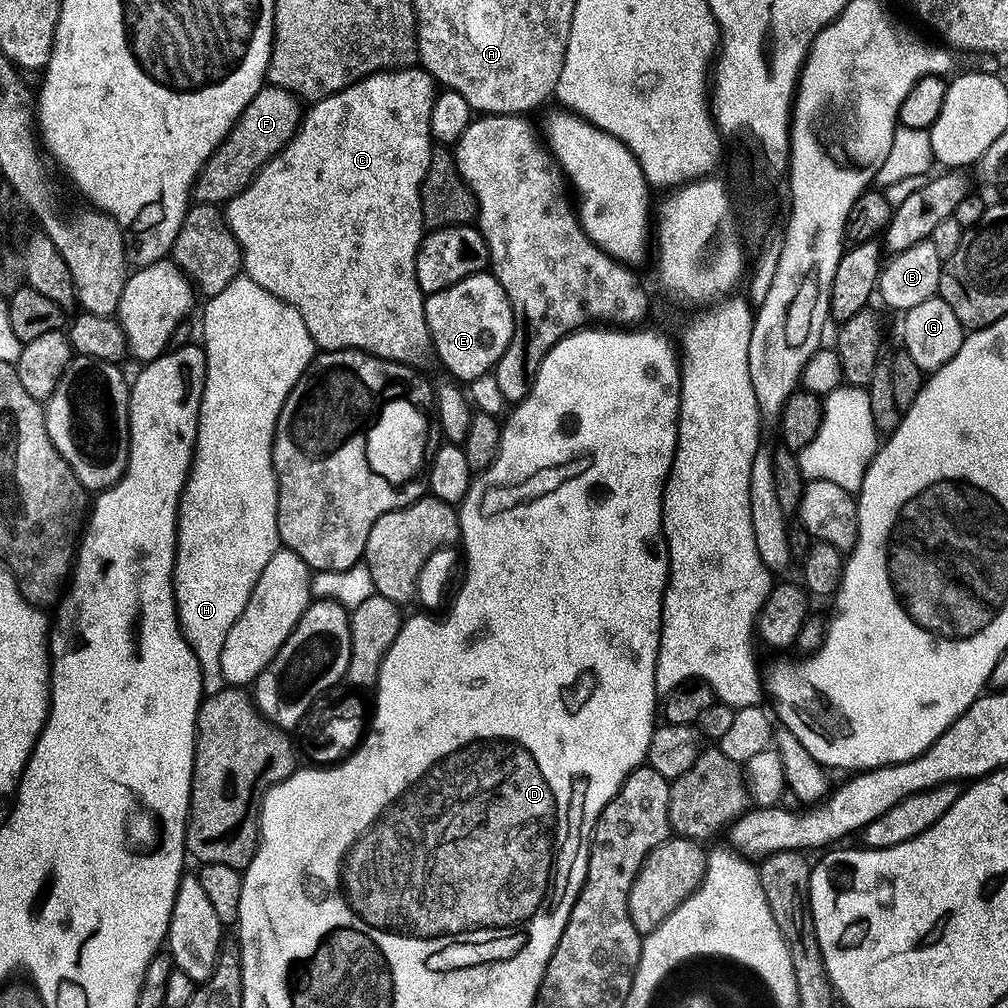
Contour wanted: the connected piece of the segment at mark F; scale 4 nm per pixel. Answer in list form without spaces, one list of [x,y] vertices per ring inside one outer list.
[[[266,84],[247,103],[236,124],[205,162],[196,177],[193,199],[201,204],[223,205],[248,188],[256,173],[292,140],[302,119],[302,104],[292,92]]]

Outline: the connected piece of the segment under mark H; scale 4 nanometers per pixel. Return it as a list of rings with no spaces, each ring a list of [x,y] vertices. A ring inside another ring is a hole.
[[[247,274],[237,276],[226,290],[211,297],[204,308],[204,348],[202,355],[206,358],[206,378],[204,393],[200,399],[200,424],[196,428],[196,452],[192,455],[192,466],[188,469],[188,484],[180,496],[180,517],[176,523],[176,561],[172,571],[172,589],[176,599],[176,613],[180,619],[180,628],[184,631],[186,642],[194,650],[194,658],[198,658],[198,666],[202,670],[202,686],[204,696],[213,696],[226,687],[222,674],[222,646],[226,643],[226,634],[234,622],[238,622],[238,614],[246,610],[246,602],[250,602],[250,594],[262,578],[262,570],[266,570],[266,562],[281,547],[278,534],[278,490],[276,489],[276,471],[272,465],[272,453],[269,451],[276,429],[276,419],[290,394],[290,390],[298,382],[298,378],[307,368],[314,355],[314,345],[306,330],[306,322],[298,314],[298,310],[282,302],[274,294],[262,290],[258,282],[254,282]]]

